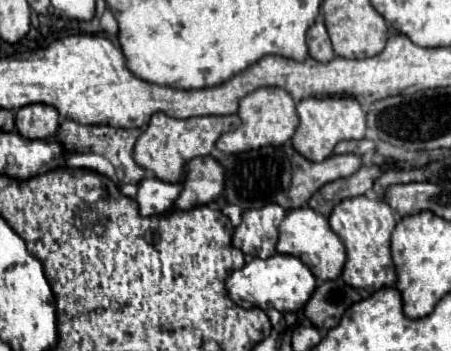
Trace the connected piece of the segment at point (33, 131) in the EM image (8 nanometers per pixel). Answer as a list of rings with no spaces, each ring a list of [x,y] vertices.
[[[34,103],[16,111],[16,127],[26,139],[48,139],[54,137],[60,127],[58,117],[52,105]]]

